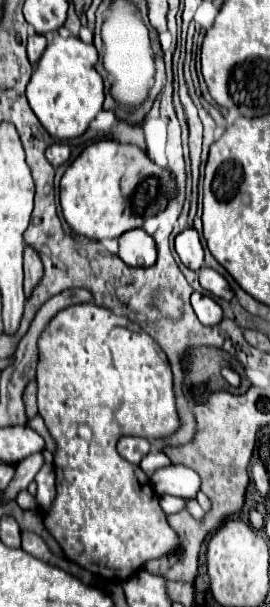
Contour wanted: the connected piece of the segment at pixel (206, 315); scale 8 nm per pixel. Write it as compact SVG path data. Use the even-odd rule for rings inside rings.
M192 292L192 308L198 320L206 326L216 326L222 320L222 308L202 292Z

